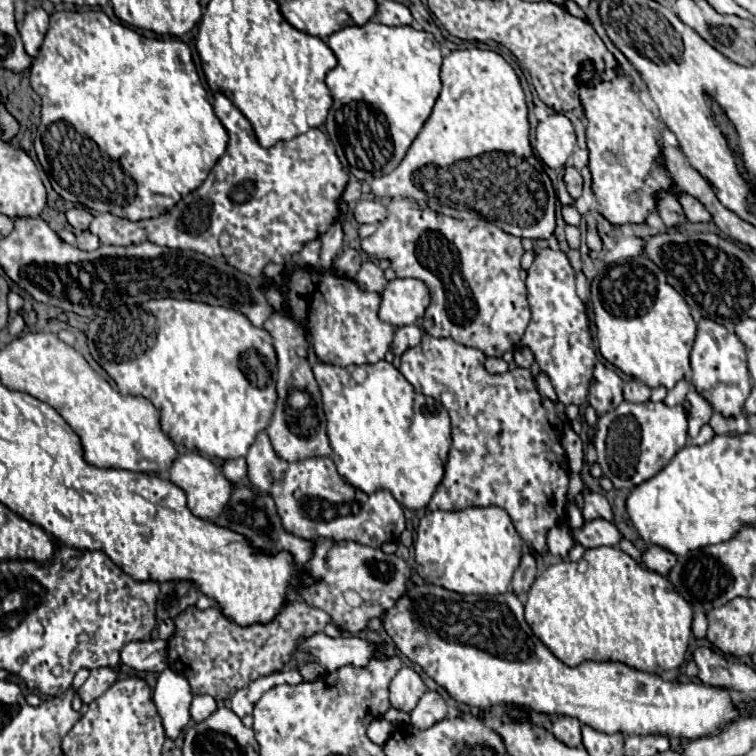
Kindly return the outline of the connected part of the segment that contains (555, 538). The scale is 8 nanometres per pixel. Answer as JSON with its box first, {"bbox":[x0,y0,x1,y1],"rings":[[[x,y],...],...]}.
{"bbox":[546,525,574,557],"rings":[[[556,525],[556,527],[552,527],[552,529],[548,531],[546,545],[548,545],[548,553],[550,553],[550,555],[566,557],[568,549],[574,545],[574,537],[572,537],[562,525]]]}

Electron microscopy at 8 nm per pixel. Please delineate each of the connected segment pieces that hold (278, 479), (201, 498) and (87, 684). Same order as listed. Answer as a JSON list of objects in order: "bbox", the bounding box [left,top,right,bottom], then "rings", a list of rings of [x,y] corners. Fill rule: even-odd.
[{"bbox":[246,431,406,547],"rings":[[[260,431],[246,461],[252,487],[274,499],[284,529],[296,537],[326,537],[332,541],[356,541],[368,547],[380,547],[386,541],[396,541],[406,529],[404,511],[390,491],[368,495],[354,489],[336,471],[332,457],[310,457],[300,463],[288,463],[276,455],[268,433]]]},{"bbox":[170,453,232,519],"rings":[[[198,453],[180,455],[170,467],[170,481],[186,491],[190,511],[202,519],[216,519],[222,513],[222,509],[228,505],[228,499],[232,495],[232,483],[222,475],[222,471],[210,459]]]},{"bbox":[78,667,116,703],"rings":[[[100,667],[100,669],[92,669],[90,677],[84,681],[84,685],[78,689],[78,695],[84,703],[92,703],[92,699],[100,697],[114,681],[116,681],[116,673],[110,667]]]}]

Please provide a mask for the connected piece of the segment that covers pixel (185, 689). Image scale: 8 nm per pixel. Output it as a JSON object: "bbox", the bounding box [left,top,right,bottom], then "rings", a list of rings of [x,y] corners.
{"bbox":[154,669,192,741],"rings":[[[164,669],[154,689],[154,703],[162,717],[166,737],[176,741],[190,723],[192,691],[188,681],[182,675],[176,675],[176,671]]]}

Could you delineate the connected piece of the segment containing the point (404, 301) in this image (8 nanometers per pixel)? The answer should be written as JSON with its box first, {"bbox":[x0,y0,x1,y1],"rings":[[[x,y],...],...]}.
{"bbox":[380,279,430,325],"rings":[[[394,279],[388,281],[382,291],[380,303],[380,319],[394,325],[410,325],[416,323],[418,317],[424,315],[424,309],[430,303],[430,291],[420,279]]]}

